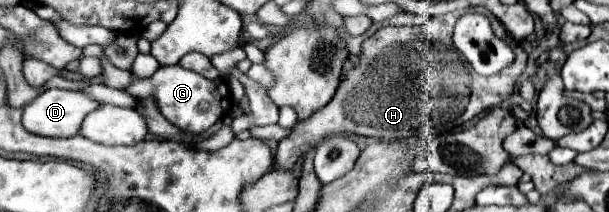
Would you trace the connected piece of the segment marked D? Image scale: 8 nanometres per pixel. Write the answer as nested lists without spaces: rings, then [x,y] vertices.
[[[44,90],[40,92],[30,104],[24,106],[24,114],[22,114],[22,126],[38,136],[54,136],[54,138],[70,138],[78,134],[78,128],[82,124],[82,118],[94,110],[96,106],[100,106],[96,100],[88,98],[82,92],[74,92],[74,90]]]

